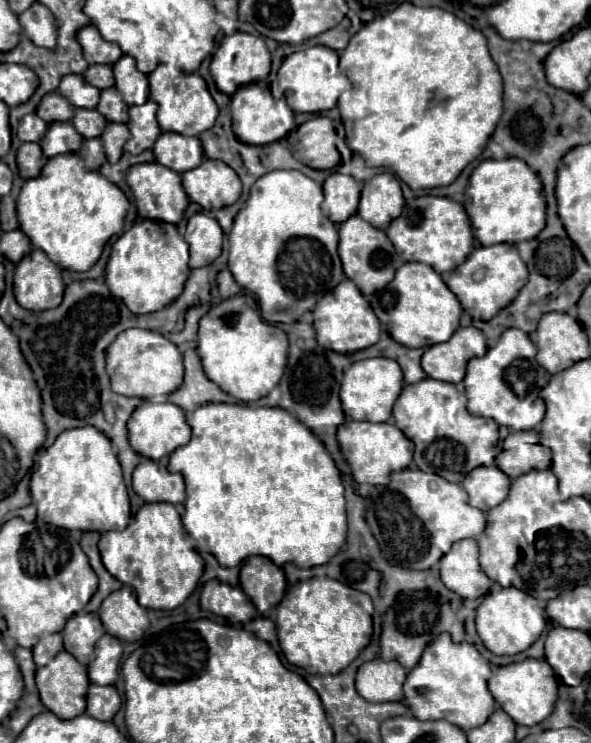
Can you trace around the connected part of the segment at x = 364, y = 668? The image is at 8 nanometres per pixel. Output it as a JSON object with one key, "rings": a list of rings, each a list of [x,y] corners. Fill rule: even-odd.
{"rings":[[[380,657],[366,661],[356,673],[356,691],[368,701],[402,701],[406,669]]]}

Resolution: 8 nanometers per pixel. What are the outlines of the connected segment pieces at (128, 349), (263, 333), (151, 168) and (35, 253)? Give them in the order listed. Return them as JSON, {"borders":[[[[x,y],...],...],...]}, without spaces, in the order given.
{"borders":[[[[126,329],[106,349],[106,373],[110,375],[114,393],[152,399],[154,395],[170,395],[182,385],[184,365],[180,351],[164,335],[148,329]]],[[[234,295],[214,305],[198,321],[196,343],[204,375],[244,403],[266,397],[278,385],[286,367],[288,337],[282,329],[260,317],[260,307],[252,295]]],[[[140,163],[140,165],[130,167],[130,171],[126,175],[126,183],[132,189],[140,217],[166,221],[166,223],[178,223],[184,217],[184,211],[190,201],[182,189],[180,175],[176,171],[172,171],[160,163]]],[[[32,249],[14,271],[14,295],[18,305],[30,311],[54,309],[62,303],[64,281],[56,263],[40,249]]]]}

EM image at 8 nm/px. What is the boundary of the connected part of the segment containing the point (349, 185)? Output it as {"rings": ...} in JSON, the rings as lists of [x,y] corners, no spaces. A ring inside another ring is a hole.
{"rings":[[[332,173],[324,181],[324,201],[322,211],[334,223],[342,223],[356,213],[360,201],[362,183],[350,175]]]}

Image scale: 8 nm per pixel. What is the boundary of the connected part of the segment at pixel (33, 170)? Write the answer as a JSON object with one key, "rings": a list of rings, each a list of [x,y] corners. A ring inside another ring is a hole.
{"rings":[[[22,143],[16,153],[16,161],[20,177],[26,181],[26,179],[36,179],[36,175],[40,175],[48,157],[44,157],[38,143]]]}

